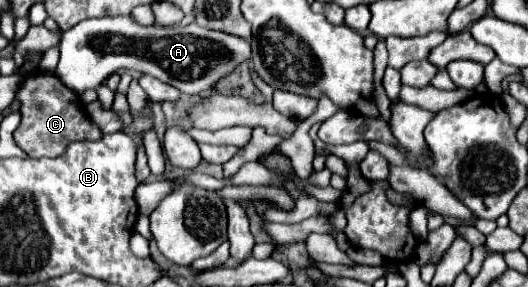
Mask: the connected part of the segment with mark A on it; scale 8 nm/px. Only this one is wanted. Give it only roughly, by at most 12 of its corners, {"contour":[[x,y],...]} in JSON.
{"contour":[[88,18],[62,32],[74,94],[122,68],[184,94],[250,60],[234,34]]}

